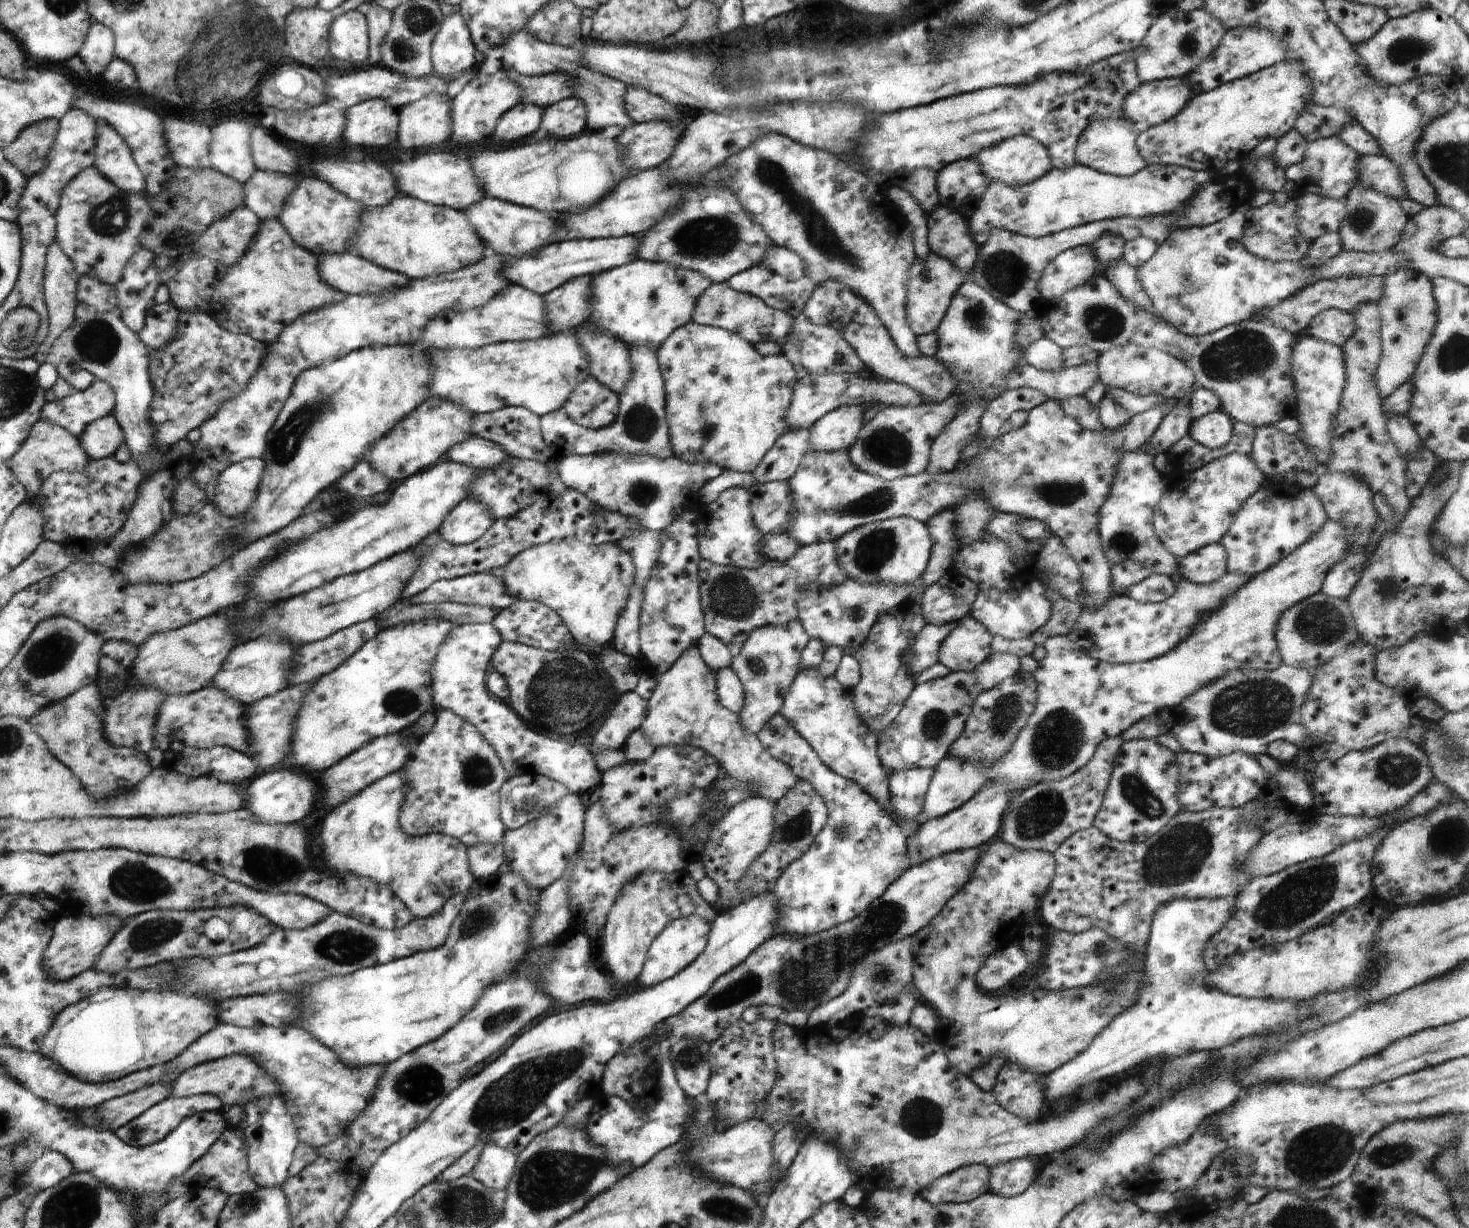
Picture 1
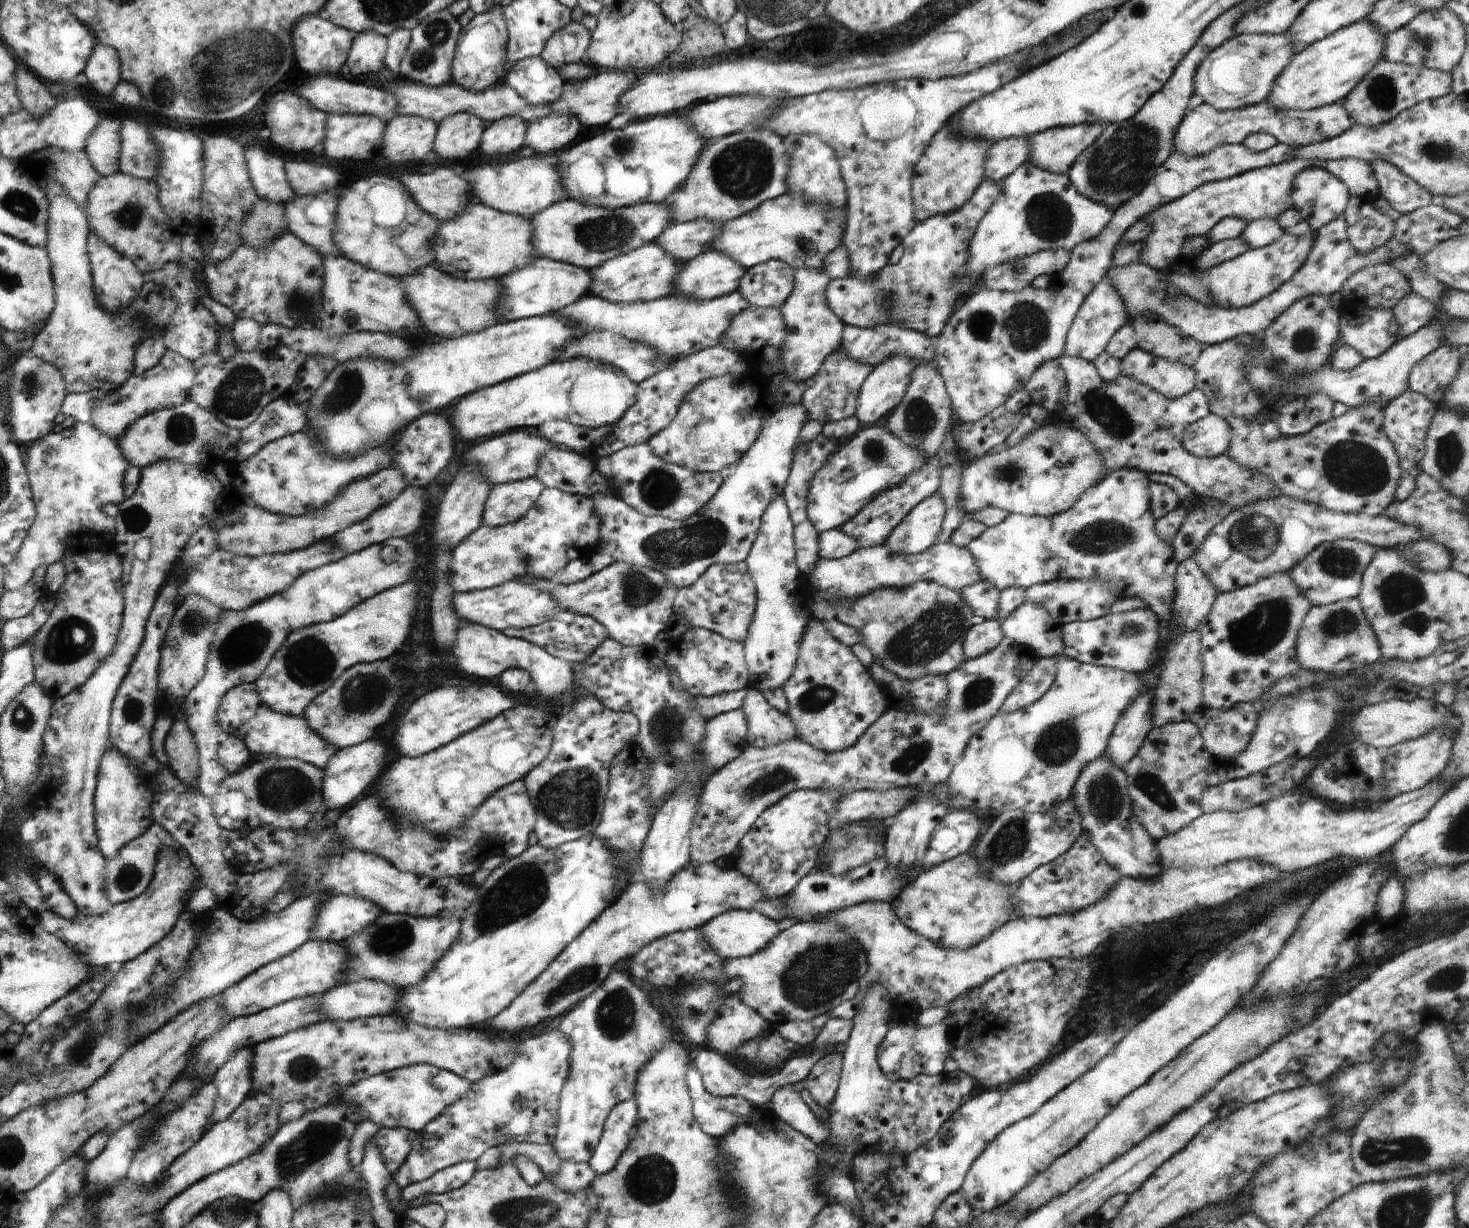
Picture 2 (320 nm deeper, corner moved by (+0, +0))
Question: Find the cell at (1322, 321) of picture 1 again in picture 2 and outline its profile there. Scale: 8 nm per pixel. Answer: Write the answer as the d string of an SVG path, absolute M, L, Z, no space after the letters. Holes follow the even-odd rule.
M1372 307L1339 316L1340 343L1358 351L1365 359L1384 354L1399 338L1392 309Z

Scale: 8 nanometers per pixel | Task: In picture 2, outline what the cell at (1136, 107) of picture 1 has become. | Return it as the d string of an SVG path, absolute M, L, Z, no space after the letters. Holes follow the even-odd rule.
M1252 33L1234 35L1205 56L1196 69L1194 94L1202 96L1203 103L1220 110L1232 110L1264 103L1271 95L1276 79L1298 52L1293 34Z

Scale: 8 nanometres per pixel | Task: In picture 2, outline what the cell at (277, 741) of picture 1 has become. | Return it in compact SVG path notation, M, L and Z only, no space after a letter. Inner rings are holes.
M388 660L355 664L308 706L304 717L316 733L335 744L336 748L343 749L370 740L380 726L390 722L398 704L398 694L400 678Z

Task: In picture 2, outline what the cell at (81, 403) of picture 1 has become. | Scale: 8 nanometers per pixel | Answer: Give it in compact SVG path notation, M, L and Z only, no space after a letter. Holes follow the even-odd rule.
M167 350L156 368L152 367L152 370L147 370L142 376L132 376L132 380L128 380L124 388L118 388L114 394L108 396L108 410L106 410L106 404L95 408L90 424L100 432L108 433L108 436L120 438L141 416L154 412L154 410L169 409L188 402L194 386L198 384L196 378L196 368L190 360L180 356L180 353Z

